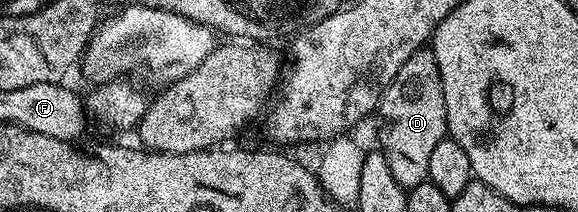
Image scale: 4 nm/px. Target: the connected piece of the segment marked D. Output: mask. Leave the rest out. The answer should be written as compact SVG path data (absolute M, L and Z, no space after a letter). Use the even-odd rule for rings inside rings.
M421 48L398 68L398 76L380 96L378 114L384 117L380 126L379 149L390 164L394 180L405 188L428 181L430 156L434 148L448 134L446 100L442 92L442 76L438 72L436 53L430 48Z

